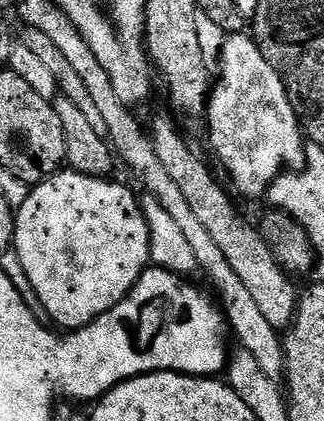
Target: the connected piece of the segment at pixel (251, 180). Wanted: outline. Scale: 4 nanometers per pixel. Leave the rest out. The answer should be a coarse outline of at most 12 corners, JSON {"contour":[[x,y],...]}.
{"contour":[[227,35],[210,144],[242,196],[307,163],[284,82]]}

